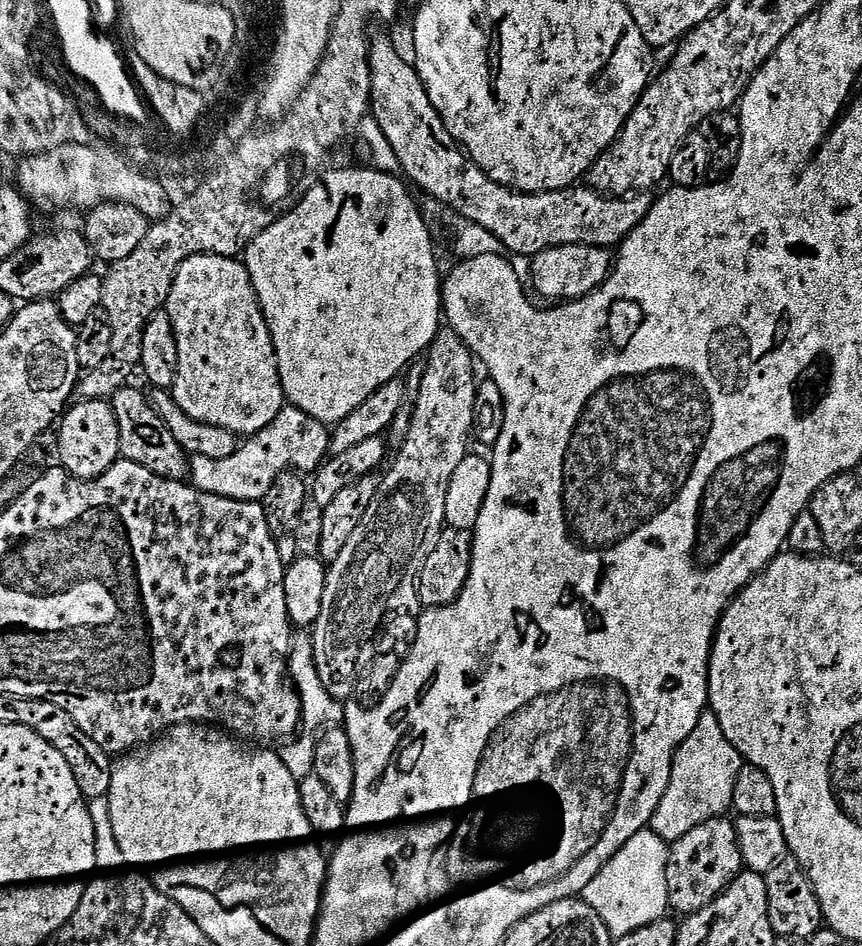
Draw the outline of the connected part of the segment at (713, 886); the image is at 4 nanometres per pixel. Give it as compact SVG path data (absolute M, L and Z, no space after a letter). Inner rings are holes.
M713 818L694 826L690 834L682 834L682 838L678 838L669 847L666 886L668 906L673 913L691 914L700 911L742 871L740 847L737 846L733 821L724 819L728 818Z

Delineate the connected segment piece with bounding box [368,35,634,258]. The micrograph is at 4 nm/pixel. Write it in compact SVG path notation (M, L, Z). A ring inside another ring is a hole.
M371 37L368 45L368 65L372 83L370 114L378 122L378 126L382 126L382 134L386 134L387 141L394 148L394 154L398 156L400 163L400 172L413 185L416 183L422 191L429 192L427 195L431 199L440 201L451 211L470 218L470 222L478 222L478 226L483 226L485 230L490 230L490 234L494 234L494 238L498 238L498 242L502 242L509 253L512 251L516 256L531 258L542 250L558 244L593 244L599 248L612 250L632 232L634 216L632 220L631 195L605 194L591 186L559 188L553 192L515 192L513 188L507 188L491 180L476 163L468 159L464 149L450 134L450 130L446 130L440 116L420 116L420 106L430 106L424 83L420 81L420 75L410 63L409 57L407 60L396 49L396 44L390 37Z

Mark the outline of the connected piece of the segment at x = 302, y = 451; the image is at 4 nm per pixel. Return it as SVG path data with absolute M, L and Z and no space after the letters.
M285 406L262 431L241 439L234 452L226 458L191 457L190 480L203 492L260 502L278 473L289 466L296 470L315 469L325 459L329 448L330 432L321 420L307 416L300 408Z

